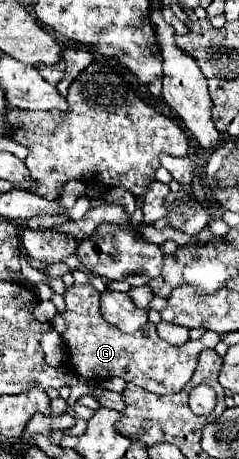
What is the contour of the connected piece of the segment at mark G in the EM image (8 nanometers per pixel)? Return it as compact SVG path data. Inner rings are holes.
M92 284L68 286L64 300L66 310L62 312L62 318L66 320L66 330L62 332L62 342L70 360L74 356L80 358L80 376L88 382L102 382L110 376L118 376L154 394L174 394L192 378L198 352L205 348L214 349L220 341L220 335L207 330L198 340L188 340L184 346L172 346L158 336L154 324L146 324L132 334L120 332L120 328L106 324L100 316L100 292Z

